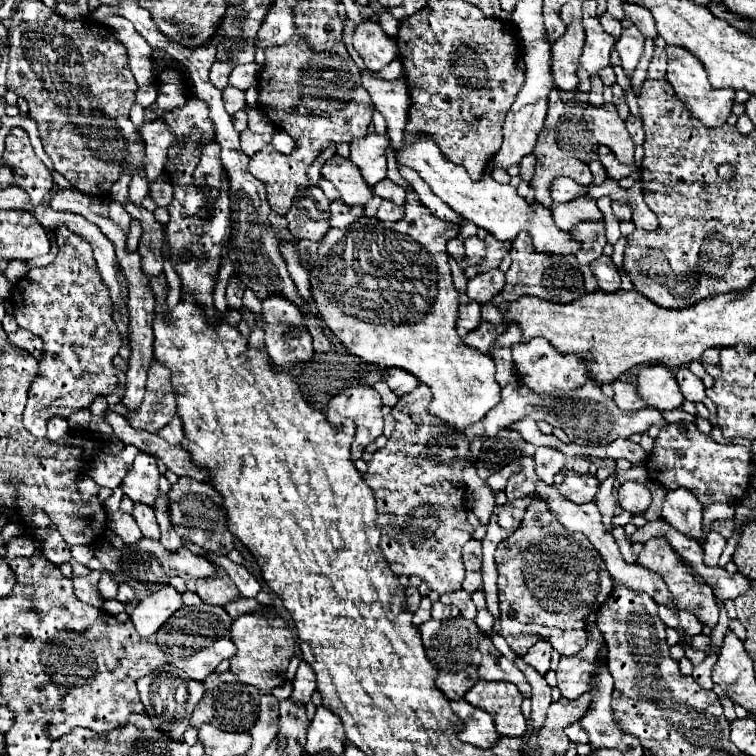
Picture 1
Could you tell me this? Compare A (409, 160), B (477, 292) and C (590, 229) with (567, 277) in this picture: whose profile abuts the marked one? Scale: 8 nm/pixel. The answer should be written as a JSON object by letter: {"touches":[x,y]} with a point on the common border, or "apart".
{"A":{"touches":[561,254]},"B":{"touches":[501,289]},"C":{"touches":[580,272]}}

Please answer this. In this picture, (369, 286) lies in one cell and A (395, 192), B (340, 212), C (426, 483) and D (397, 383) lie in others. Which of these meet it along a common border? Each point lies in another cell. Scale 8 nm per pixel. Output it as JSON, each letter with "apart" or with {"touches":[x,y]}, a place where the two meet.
{"A":{"touches":[406,199]},"B":{"touches":[343,228]},"C":{"touches":[435,415]},"D":{"touches":[405,372]}}

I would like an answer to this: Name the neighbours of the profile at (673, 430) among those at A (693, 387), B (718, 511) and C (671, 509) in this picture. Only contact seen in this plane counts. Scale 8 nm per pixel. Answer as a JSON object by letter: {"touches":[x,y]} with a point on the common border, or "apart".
{"A":"apart","B":{"touches":[720,502]},"C":{"touches":[689,492]}}

